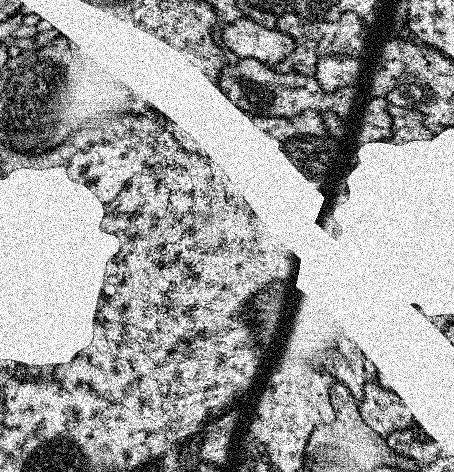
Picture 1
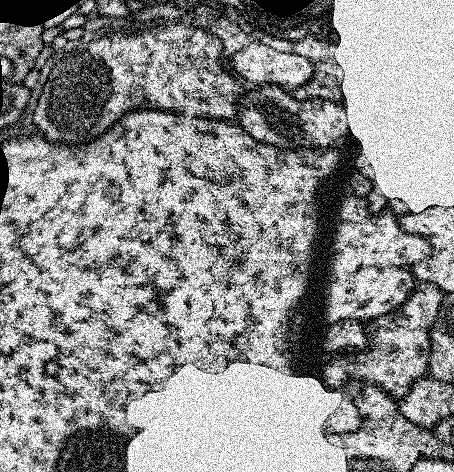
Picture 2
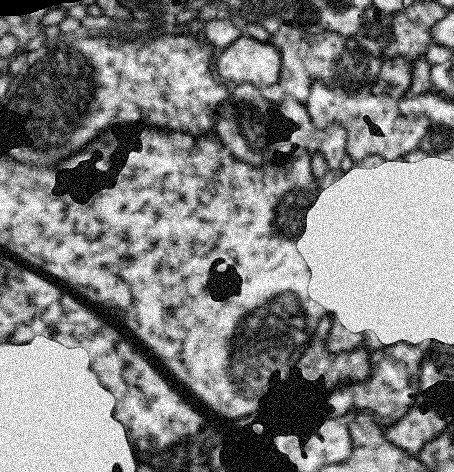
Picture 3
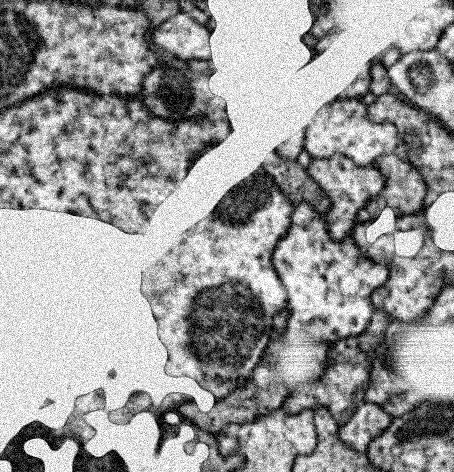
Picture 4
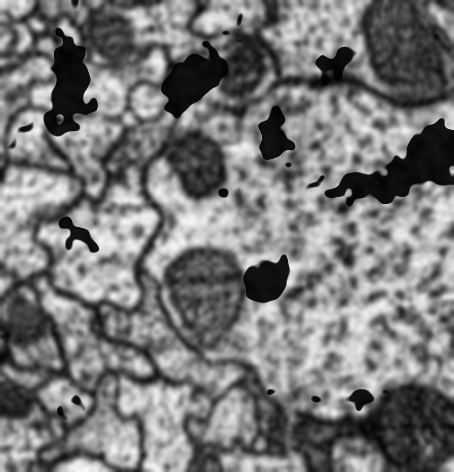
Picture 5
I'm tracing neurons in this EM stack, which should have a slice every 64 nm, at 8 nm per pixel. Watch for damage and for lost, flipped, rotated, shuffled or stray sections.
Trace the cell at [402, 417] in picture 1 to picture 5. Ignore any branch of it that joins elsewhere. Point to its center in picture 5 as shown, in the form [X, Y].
[61, 397]

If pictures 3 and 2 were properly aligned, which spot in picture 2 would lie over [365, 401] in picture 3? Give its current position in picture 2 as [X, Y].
[367, 377]

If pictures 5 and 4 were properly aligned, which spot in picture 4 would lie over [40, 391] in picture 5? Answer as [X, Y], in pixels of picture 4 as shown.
[387, 423]

